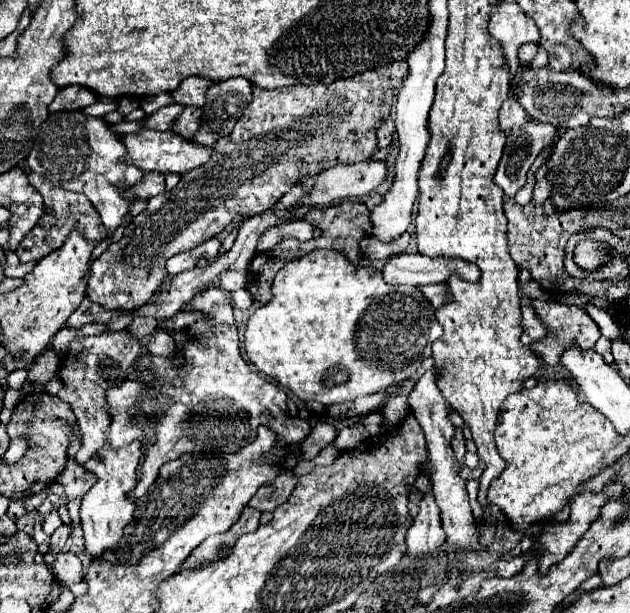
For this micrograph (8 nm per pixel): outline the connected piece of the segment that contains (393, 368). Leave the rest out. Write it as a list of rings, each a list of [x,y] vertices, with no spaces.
[[[313,250],[285,264],[273,280],[273,298],[255,310],[245,326],[245,350],[263,374],[289,388],[299,400],[317,400],[325,406],[355,400],[359,396],[385,392],[407,380],[417,380],[433,366],[431,346],[441,338],[431,302],[419,288],[393,288],[385,284],[377,266],[357,266],[341,252]]]

